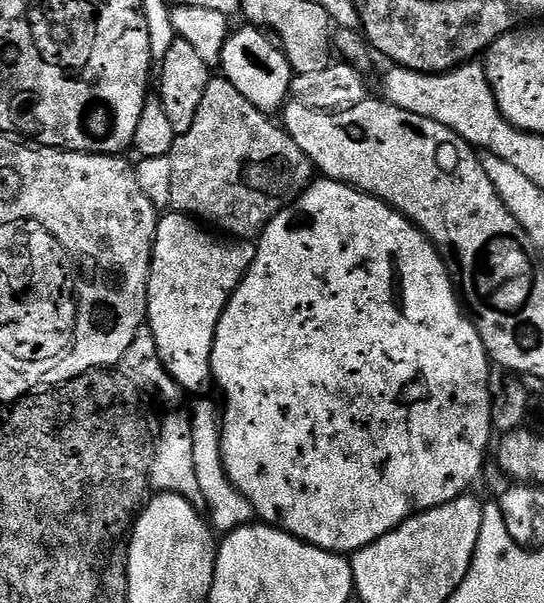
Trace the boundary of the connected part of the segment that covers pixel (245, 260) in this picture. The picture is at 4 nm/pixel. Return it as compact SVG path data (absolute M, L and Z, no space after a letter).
M169 211L158 220L157 234L153 240L153 262L149 268L147 324L154 332L155 346L158 347L163 369L185 389L186 394L208 394L205 392L208 391L209 385L211 389L214 384L211 351L217 324L231 295L247 275L256 254L257 247L252 240L226 239L186 214Z

